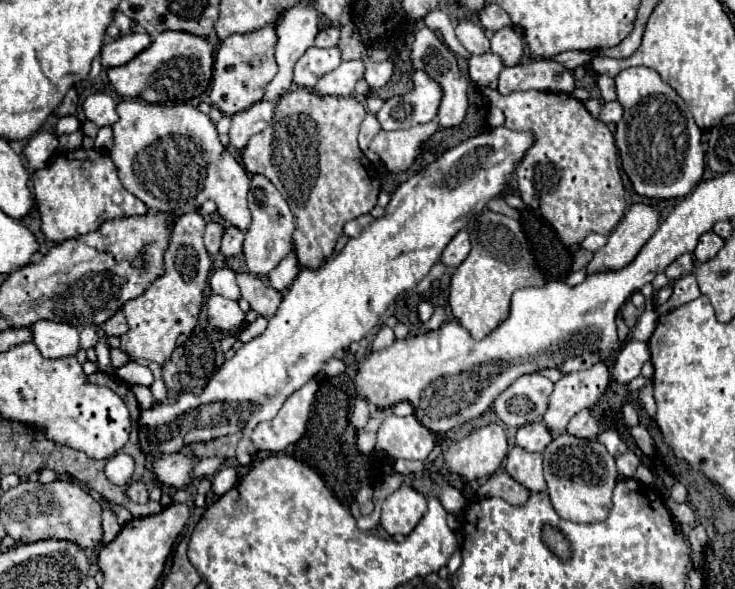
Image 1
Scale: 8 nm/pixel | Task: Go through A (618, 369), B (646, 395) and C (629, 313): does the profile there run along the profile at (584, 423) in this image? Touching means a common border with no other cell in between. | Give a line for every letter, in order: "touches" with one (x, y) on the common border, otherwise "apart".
A: apart
B: apart
C: apart

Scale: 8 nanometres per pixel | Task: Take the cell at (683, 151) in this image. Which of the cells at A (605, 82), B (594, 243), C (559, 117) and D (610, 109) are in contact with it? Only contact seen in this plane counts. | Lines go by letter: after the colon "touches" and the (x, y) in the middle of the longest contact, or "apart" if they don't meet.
A: touches (614, 87)
B: apart
C: touches (617, 149)
D: touches (623, 109)

